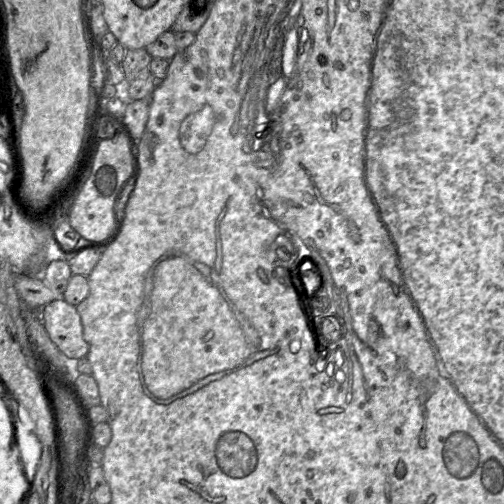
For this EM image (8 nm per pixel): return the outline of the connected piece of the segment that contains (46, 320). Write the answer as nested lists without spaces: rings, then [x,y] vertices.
[[[56,298],[40,310],[40,317],[50,339],[70,361],[77,361],[87,356],[88,344],[83,337],[83,326],[76,306],[69,304],[63,298]]]

